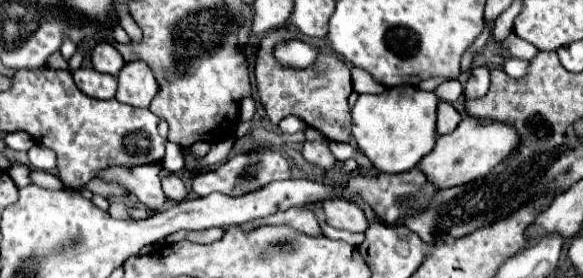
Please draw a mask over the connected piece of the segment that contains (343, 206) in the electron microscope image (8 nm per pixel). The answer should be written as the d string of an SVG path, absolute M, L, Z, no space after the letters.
M328 199L322 203L326 221L336 229L346 229L352 233L364 233L368 229L368 219L364 211L356 203L340 201L340 199Z

